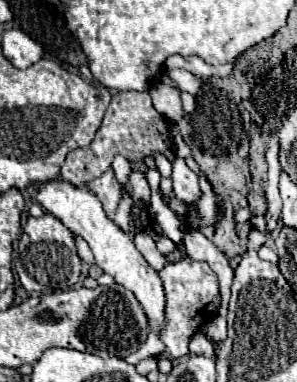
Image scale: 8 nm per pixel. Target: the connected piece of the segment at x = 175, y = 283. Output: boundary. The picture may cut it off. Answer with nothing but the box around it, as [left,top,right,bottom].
[160,257,220,359]

